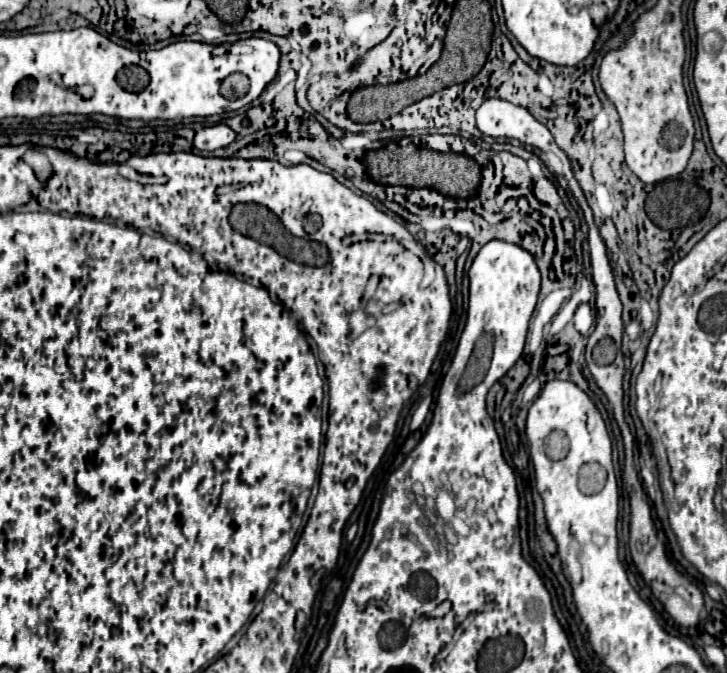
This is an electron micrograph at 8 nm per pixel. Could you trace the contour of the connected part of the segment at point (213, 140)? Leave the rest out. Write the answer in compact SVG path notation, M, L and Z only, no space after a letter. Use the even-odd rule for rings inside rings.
M228 124L204 126L194 136L194 148L200 152L214 152L218 148L226 148L230 142L236 140L236 132Z

